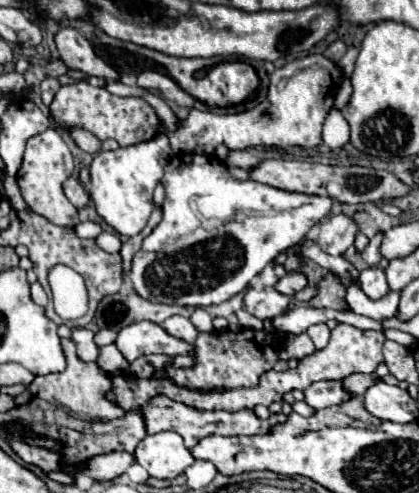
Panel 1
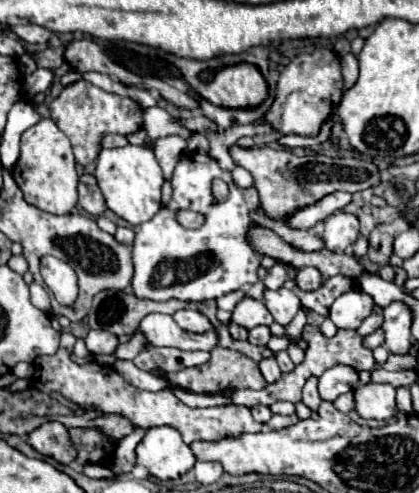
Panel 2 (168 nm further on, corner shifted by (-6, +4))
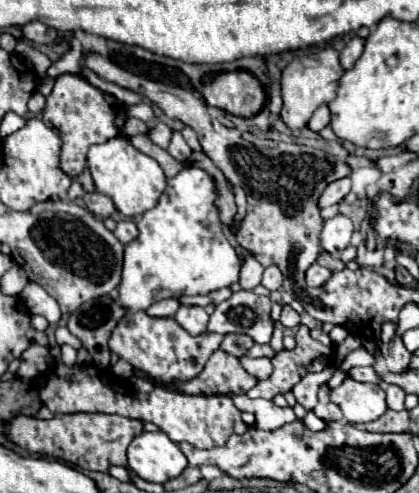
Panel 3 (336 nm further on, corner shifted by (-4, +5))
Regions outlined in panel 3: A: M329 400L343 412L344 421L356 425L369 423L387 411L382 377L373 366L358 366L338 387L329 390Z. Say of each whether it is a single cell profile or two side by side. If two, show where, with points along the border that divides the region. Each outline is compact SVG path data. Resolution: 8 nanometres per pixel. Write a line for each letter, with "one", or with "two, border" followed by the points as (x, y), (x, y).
A: two, border (348, 376), (356, 380), (381, 384)

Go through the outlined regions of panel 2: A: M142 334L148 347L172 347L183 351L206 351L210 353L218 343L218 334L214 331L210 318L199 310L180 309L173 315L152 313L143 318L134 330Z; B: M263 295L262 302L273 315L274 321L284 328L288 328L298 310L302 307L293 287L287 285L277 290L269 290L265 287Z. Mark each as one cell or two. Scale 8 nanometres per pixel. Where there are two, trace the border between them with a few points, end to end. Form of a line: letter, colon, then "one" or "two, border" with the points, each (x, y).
A: two, border (172, 315), (171, 317), (188, 331), (201, 332), (212, 328)
B: one

